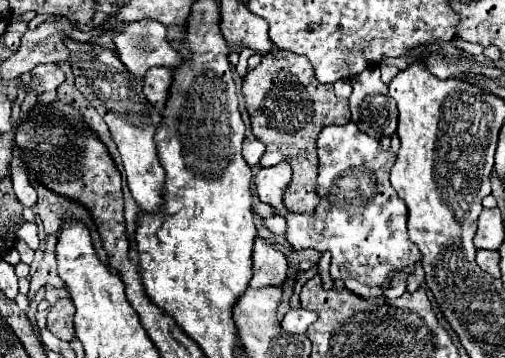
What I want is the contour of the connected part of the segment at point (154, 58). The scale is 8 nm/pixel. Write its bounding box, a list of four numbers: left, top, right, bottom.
[113,18,183,78]

